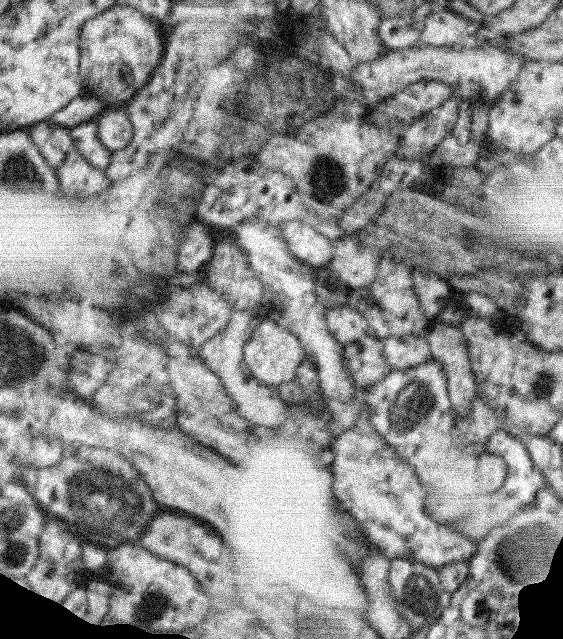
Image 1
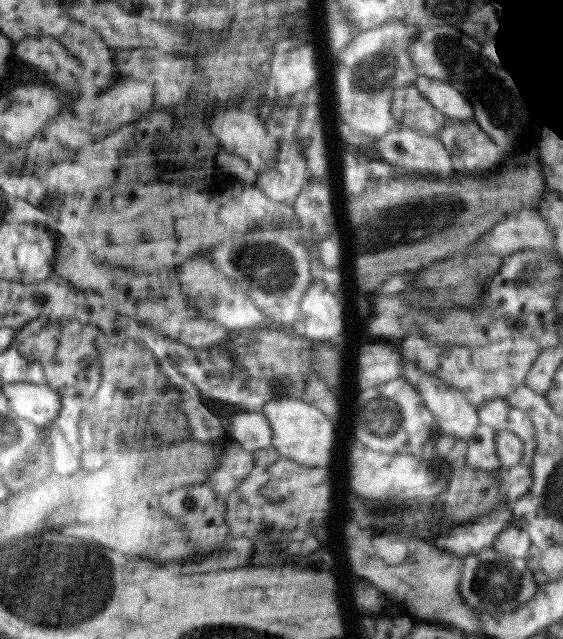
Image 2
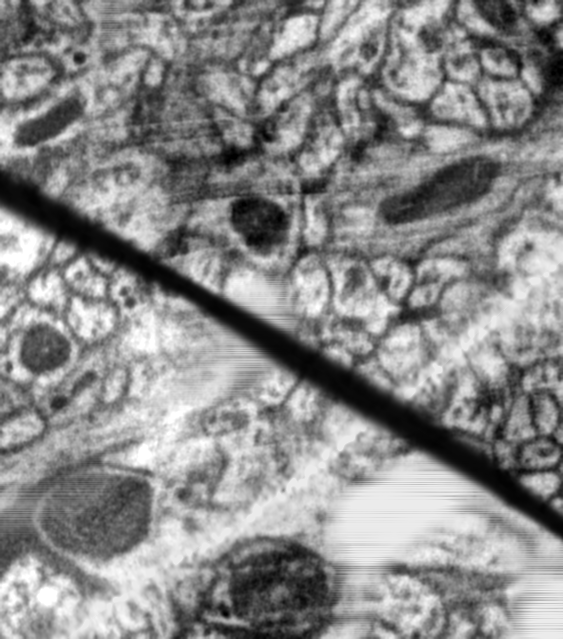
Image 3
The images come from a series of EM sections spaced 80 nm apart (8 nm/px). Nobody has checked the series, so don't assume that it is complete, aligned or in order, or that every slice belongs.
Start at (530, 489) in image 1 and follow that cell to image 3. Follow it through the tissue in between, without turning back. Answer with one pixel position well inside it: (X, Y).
(550, 377)

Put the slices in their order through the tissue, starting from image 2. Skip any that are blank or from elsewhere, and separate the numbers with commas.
2, 3, 1

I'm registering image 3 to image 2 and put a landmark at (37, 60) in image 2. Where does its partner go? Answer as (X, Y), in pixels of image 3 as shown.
(48, 21)

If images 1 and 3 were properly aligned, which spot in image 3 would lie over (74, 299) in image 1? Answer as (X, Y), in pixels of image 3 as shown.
(146, 429)

